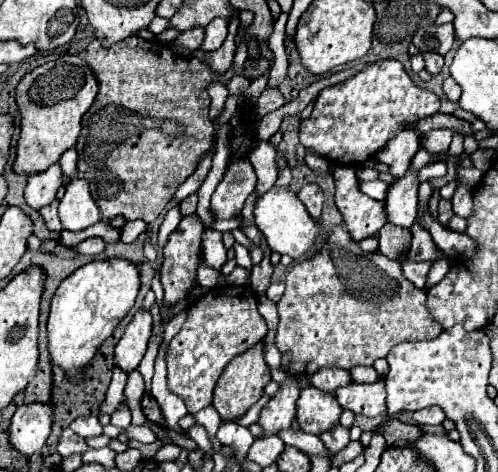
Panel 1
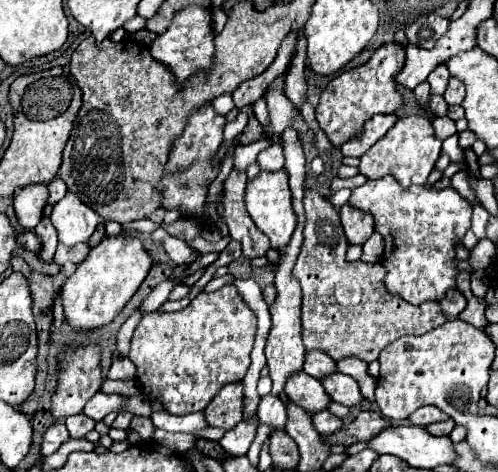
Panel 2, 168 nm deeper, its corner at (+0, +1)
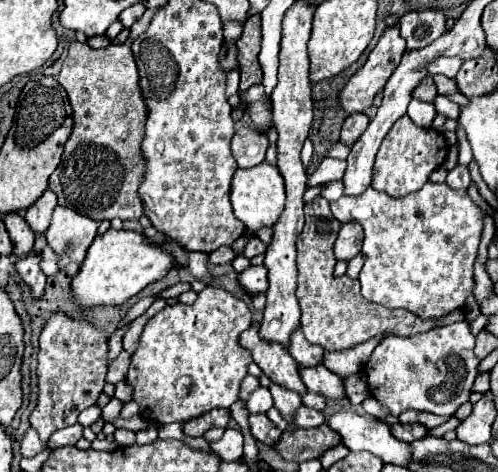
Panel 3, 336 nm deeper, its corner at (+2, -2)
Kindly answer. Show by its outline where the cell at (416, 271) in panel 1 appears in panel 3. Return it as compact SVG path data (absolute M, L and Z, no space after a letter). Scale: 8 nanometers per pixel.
M428 182L418 192L406 194L404 198L392 198L374 188L366 188L362 196L342 196L340 200L330 202L330 208L336 220L354 220L364 228L362 254L366 256L366 262L358 280L366 300L386 308L404 308L424 320L440 318L464 306L464 300L474 286L472 266L482 234L482 210L470 200L466 190L452 190L446 184Z

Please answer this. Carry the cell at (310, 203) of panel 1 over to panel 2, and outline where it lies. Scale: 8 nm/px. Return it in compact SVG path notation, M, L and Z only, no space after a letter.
M306 189L304 209L304 243L294 265L294 277L302 285L302 341L306 349L320 349L334 357L334 361L354 355L370 363L378 359L384 345L398 337L424 335L446 323L446 313L436 301L408 305L400 297L384 293L380 289L380 281L384 281L384 267L380 263L346 261L348 241L338 211L326 197Z

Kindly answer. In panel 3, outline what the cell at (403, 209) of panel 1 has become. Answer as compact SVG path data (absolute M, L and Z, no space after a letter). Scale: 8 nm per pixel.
M402 116L394 122L394 126L384 136L378 148L371 186L394 198L402 198L410 192L416 192L428 182L430 172L434 172L444 162L446 152L448 144L440 132L432 128L420 128L408 116Z

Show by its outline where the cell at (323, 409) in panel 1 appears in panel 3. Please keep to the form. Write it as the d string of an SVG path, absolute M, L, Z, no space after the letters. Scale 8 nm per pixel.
M252 324L250 330L240 336L240 344L252 352L254 362L274 384L298 392L300 396L308 392L302 384L302 378L298 376L298 364L294 362L294 358L282 344L270 344L262 340L258 336L258 324Z

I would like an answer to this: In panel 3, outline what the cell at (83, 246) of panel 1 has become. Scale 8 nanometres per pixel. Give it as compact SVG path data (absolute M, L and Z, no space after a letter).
M46 246L42 250L42 264L40 266L42 266L46 276L54 276L54 274L60 272L60 268L58 268L58 254L50 246Z

